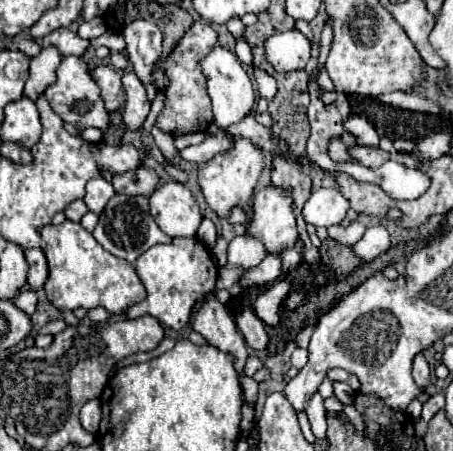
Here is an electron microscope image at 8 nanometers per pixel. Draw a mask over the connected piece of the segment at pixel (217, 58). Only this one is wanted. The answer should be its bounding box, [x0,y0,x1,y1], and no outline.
[200,45,254,129]

